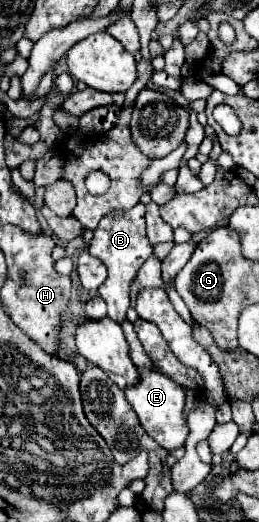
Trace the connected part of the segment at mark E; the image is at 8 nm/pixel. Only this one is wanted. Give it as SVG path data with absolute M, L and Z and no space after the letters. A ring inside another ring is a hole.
M141 370L141 382L135 388L125 388L125 396L129 400L129 404L133 406L133 410L137 412L141 426L145 428L145 432L155 438L165 450L177 450L181 446L185 446L187 434L189 434L189 426L185 422L185 390L173 382L171 378L155 372L155 370Z

